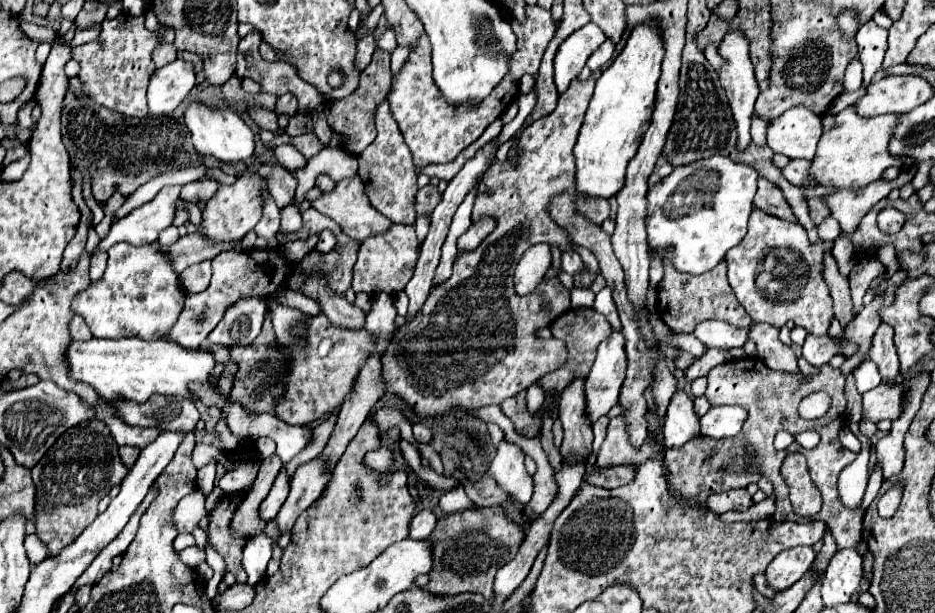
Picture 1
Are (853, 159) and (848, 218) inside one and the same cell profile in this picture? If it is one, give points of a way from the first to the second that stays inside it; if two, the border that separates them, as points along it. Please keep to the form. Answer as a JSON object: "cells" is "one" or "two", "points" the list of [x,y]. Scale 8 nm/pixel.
{"cells":"two","points":[[832,215],[831,209],[824,201],[827,196],[844,189],[857,191],[861,188],[866,188],[871,182],[882,179]]}

